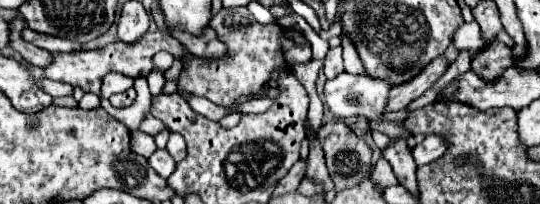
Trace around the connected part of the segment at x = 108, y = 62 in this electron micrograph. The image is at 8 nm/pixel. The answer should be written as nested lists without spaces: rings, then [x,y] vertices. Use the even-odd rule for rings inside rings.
[[[158,30],[158,32],[148,32],[144,34],[136,44],[124,44],[124,42],[114,42],[108,44],[106,48],[100,50],[90,50],[90,52],[66,52],[66,54],[54,54],[54,64],[44,68],[46,78],[50,80],[60,80],[60,82],[68,82],[72,86],[80,86],[84,92],[92,92],[96,96],[100,96],[100,86],[102,86],[102,78],[108,72],[120,72],[126,74],[130,78],[140,78],[140,76],[148,76],[154,70],[154,54],[166,50],[170,52],[174,58],[182,60],[182,64],[186,64],[186,58],[190,56],[188,50],[168,32]]]

